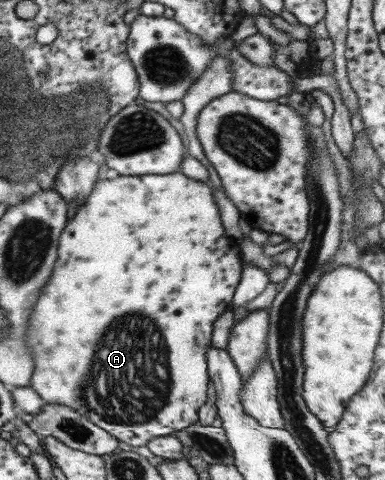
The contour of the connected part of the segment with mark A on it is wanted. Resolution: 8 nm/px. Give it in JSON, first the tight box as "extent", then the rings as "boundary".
{"extent":[26,171,242,447],"boundary":[[[178,171],[174,175],[140,175],[136,176],[118,176],[114,179],[105,178],[103,180],[96,181],[96,187],[92,189],[86,205],[78,207],[76,214],[73,218],[68,219],[64,231],[60,235],[60,243],[58,243],[58,259],[54,263],[54,271],[52,271],[52,281],[46,283],[46,287],[40,291],[38,295],[38,301],[32,309],[32,315],[30,315],[30,321],[28,321],[28,327],[26,327],[26,345],[32,348],[32,354],[35,357],[35,371],[32,377],[31,388],[34,389],[40,397],[42,397],[47,404],[62,405],[68,407],[73,411],[89,418],[94,425],[104,429],[110,436],[116,437],[119,441],[122,441],[132,447],[144,447],[148,446],[148,443],[158,437],[173,436],[178,431],[184,430],[186,427],[191,427],[199,421],[199,410],[208,401],[208,384],[211,381],[209,379],[209,374],[207,371],[207,357],[208,347],[212,343],[212,330],[214,329],[214,322],[220,315],[226,313],[226,311],[232,309],[232,303],[234,299],[234,293],[240,279],[242,279],[242,261],[241,261],[241,251],[238,242],[235,238],[227,235],[227,231],[222,225],[222,217],[220,217],[220,209],[214,201],[214,195],[212,195],[212,187],[206,185],[206,183],[200,183],[200,181],[194,181],[190,177],[186,177],[182,172]]]}

